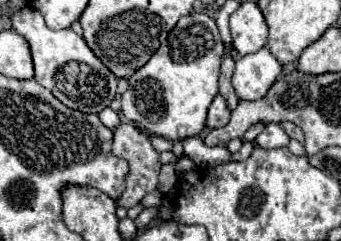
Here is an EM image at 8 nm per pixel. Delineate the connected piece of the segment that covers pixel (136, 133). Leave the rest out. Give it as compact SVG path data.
M121 123L113 131L113 155L129 163L129 173L125 177L125 191L115 201L119 207L137 205L147 193L157 189L159 177L159 153L149 143L147 135L141 133L133 123Z

